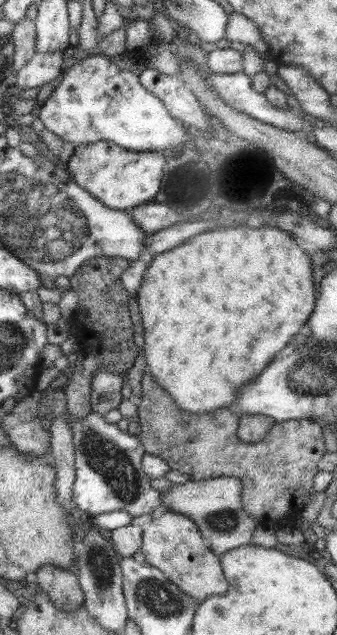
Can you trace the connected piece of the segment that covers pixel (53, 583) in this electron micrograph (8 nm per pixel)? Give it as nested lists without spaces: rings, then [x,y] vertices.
[[[45,565],[36,570],[35,576],[39,588],[49,596],[55,609],[73,613],[82,606],[83,591],[73,570]]]

